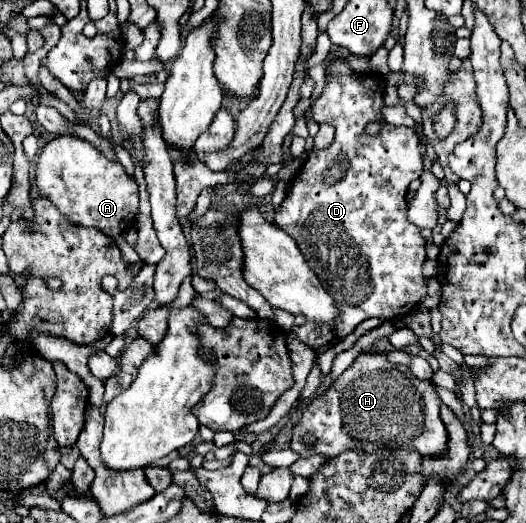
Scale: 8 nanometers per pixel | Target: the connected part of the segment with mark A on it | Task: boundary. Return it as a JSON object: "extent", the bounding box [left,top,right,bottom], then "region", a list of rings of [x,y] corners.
{"extent":[34,135,138,237],"region":[[[72,135],[52,139],[40,153],[34,183],[40,195],[50,199],[70,223],[100,229],[108,237],[122,235],[136,219],[138,183],[120,163],[106,159],[84,139]]]}

